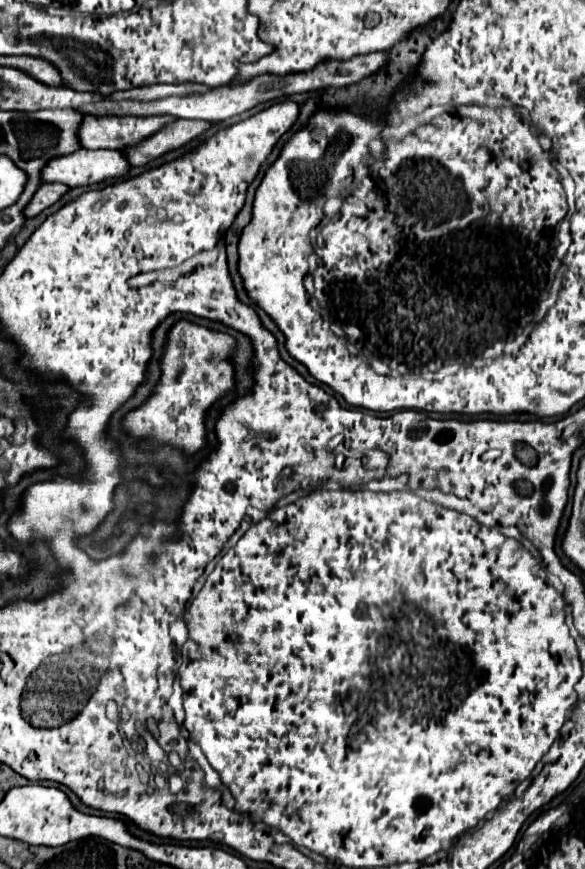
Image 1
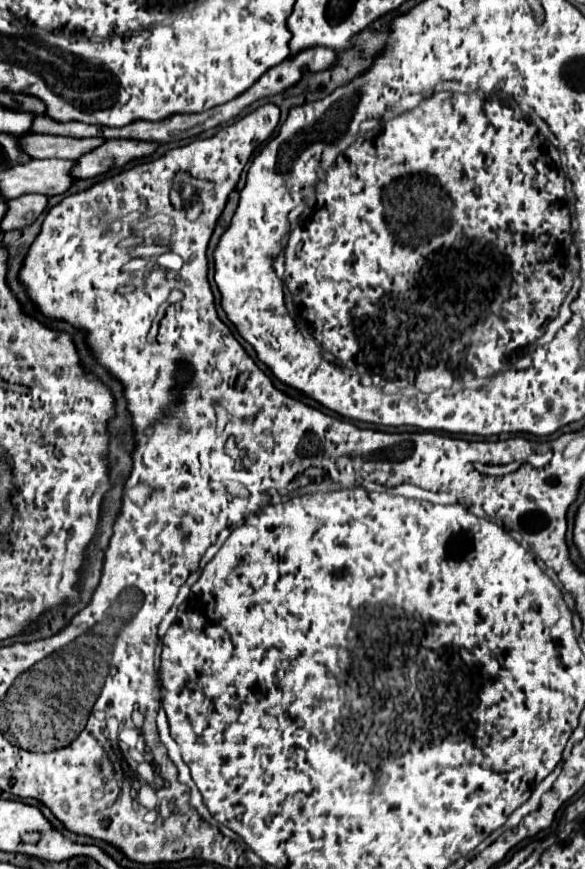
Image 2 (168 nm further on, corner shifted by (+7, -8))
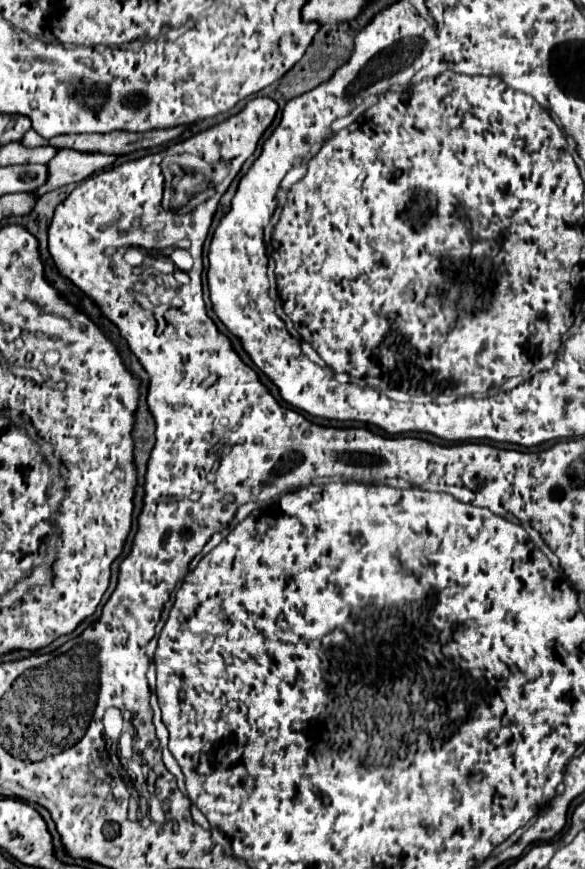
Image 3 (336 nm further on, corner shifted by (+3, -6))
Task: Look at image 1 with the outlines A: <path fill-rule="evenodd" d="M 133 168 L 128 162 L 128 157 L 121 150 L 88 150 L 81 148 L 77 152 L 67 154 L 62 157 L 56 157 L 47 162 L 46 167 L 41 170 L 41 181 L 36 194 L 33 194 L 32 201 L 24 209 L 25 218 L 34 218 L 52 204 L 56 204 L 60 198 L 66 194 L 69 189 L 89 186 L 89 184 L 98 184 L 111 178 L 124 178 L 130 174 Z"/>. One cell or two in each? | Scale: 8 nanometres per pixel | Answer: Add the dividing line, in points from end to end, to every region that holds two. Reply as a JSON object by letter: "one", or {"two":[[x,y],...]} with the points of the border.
{"A":{"two":[[43,183],[45,181],[61,182],[69,188]]}}

